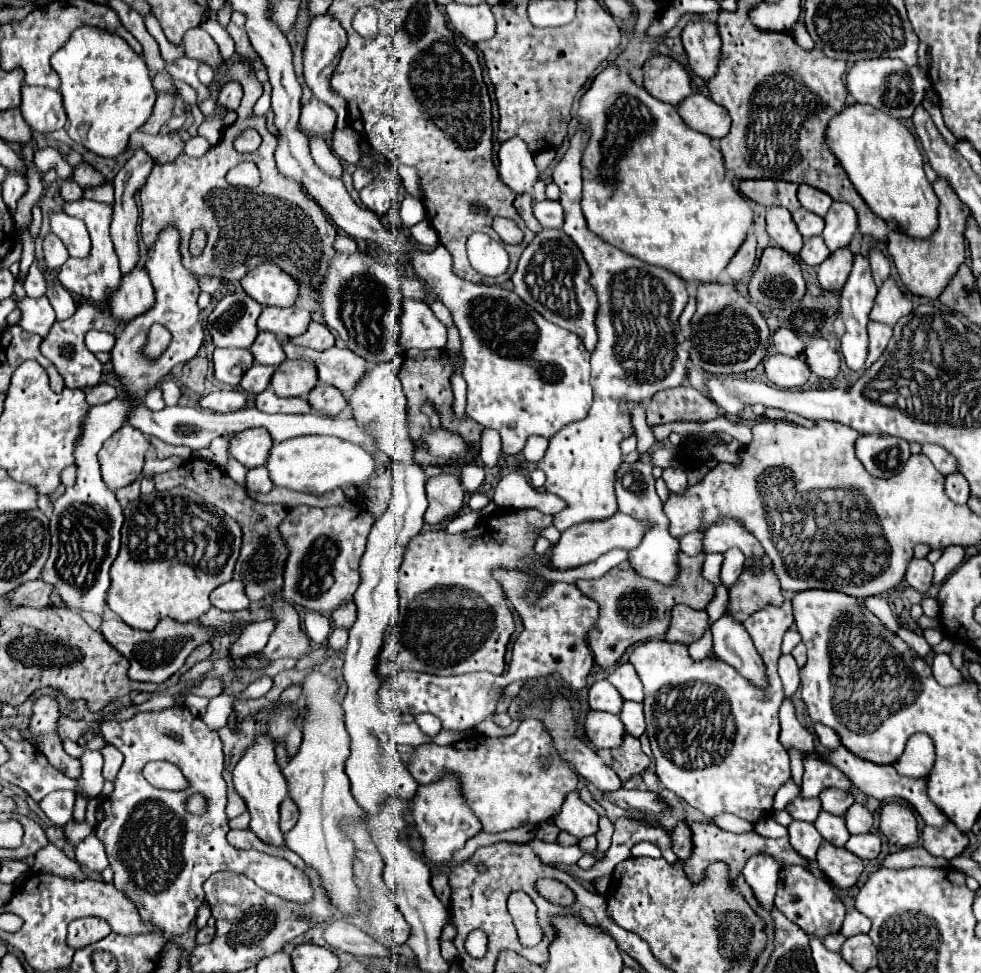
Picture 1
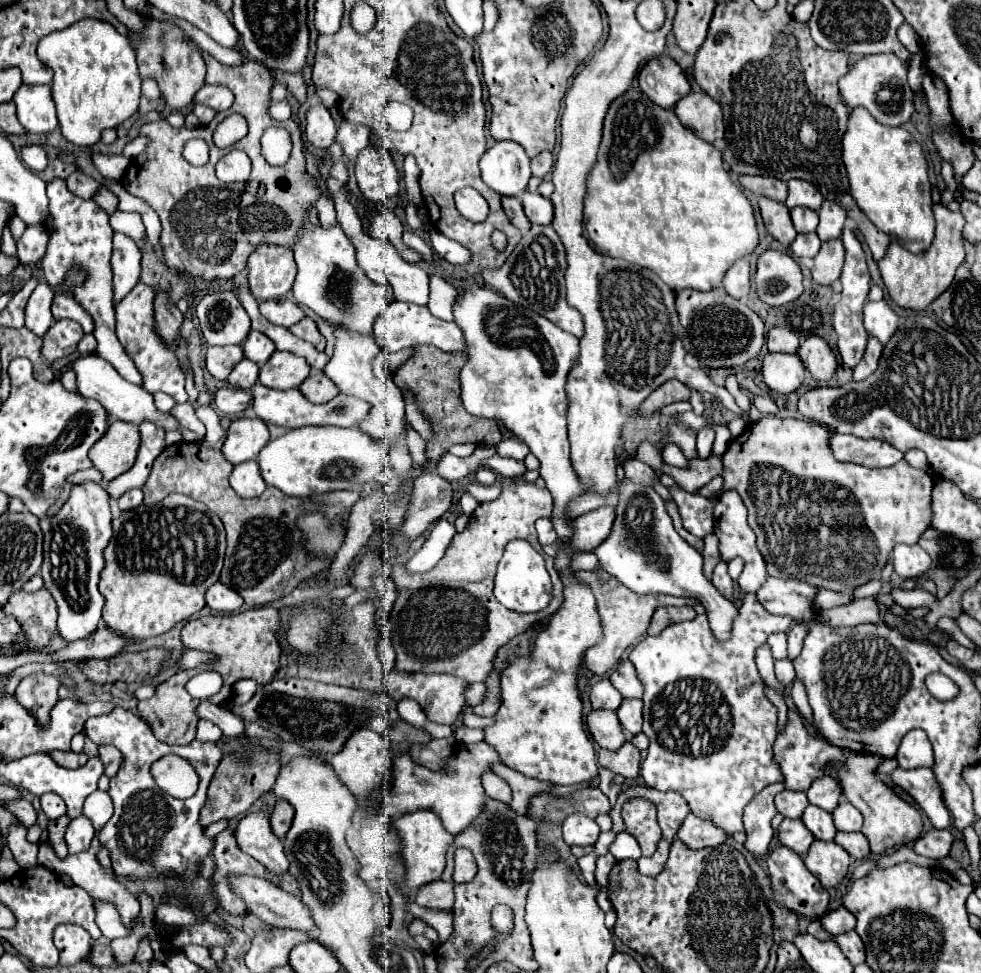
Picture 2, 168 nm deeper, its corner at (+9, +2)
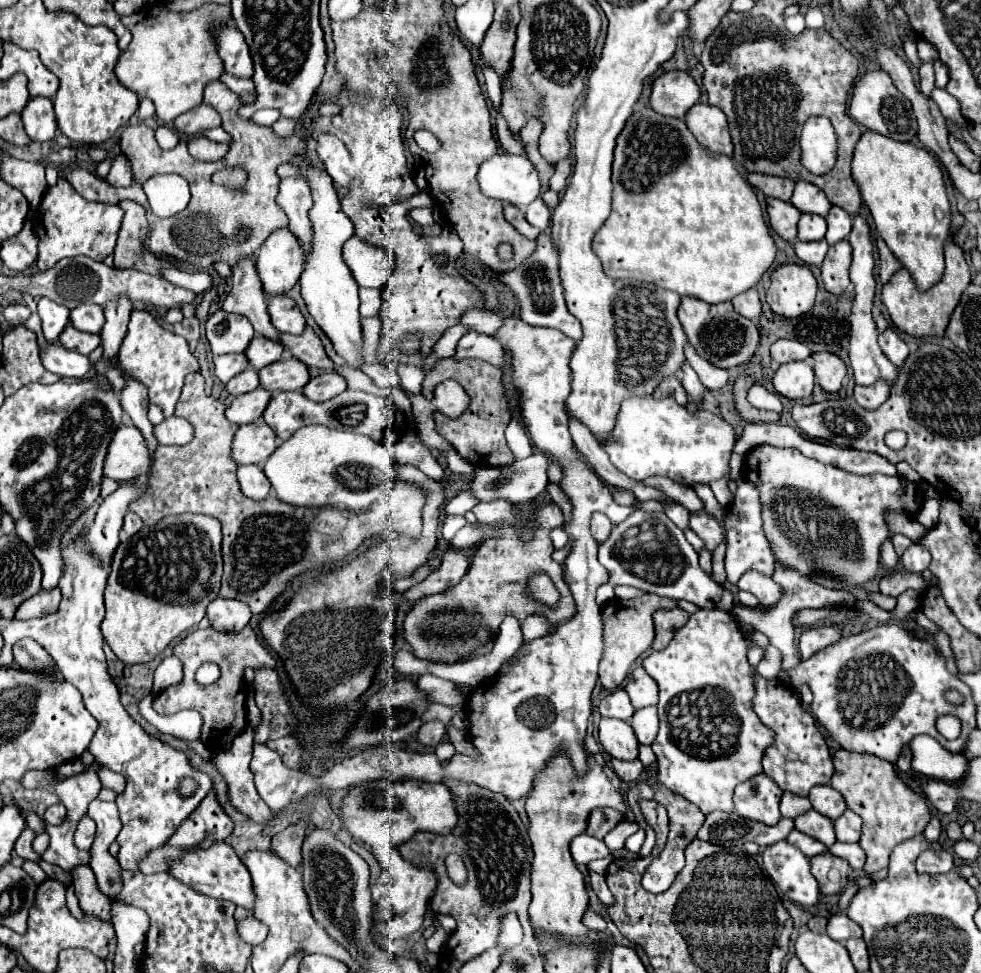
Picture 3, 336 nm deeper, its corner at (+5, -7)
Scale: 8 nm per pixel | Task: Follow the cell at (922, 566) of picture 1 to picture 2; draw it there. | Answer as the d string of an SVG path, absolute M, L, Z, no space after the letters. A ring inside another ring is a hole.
M896 545L892 551L894 571L902 579L912 579L932 567L930 555L920 545Z

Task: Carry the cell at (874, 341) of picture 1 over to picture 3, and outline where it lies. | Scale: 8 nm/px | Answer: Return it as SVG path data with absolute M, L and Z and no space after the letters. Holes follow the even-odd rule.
M884 378L876 380L870 386L854 386L854 398L864 408L878 408L890 394L890 386Z

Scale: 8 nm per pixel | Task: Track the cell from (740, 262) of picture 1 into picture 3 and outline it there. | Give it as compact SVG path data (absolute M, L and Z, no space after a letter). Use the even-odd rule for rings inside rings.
M750 288L742 294L738 294L736 298L732 298L732 304L734 304L736 312L740 312L742 316L746 316L754 322L758 320L758 316L760 316L760 298L758 298L756 288Z

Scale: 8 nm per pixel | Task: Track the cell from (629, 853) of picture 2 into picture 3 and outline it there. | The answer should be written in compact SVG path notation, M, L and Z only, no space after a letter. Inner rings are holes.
M580 834L576 836L572 842L570 842L570 852L572 852L572 858L576 864L588 864L590 860L596 860L596 858L606 858L606 856L612 856L612 858L626 858L626 860L632 860L634 854L628 852L628 850L618 850L618 852L610 852L608 846L594 838L594 836L588 836L588 834Z

